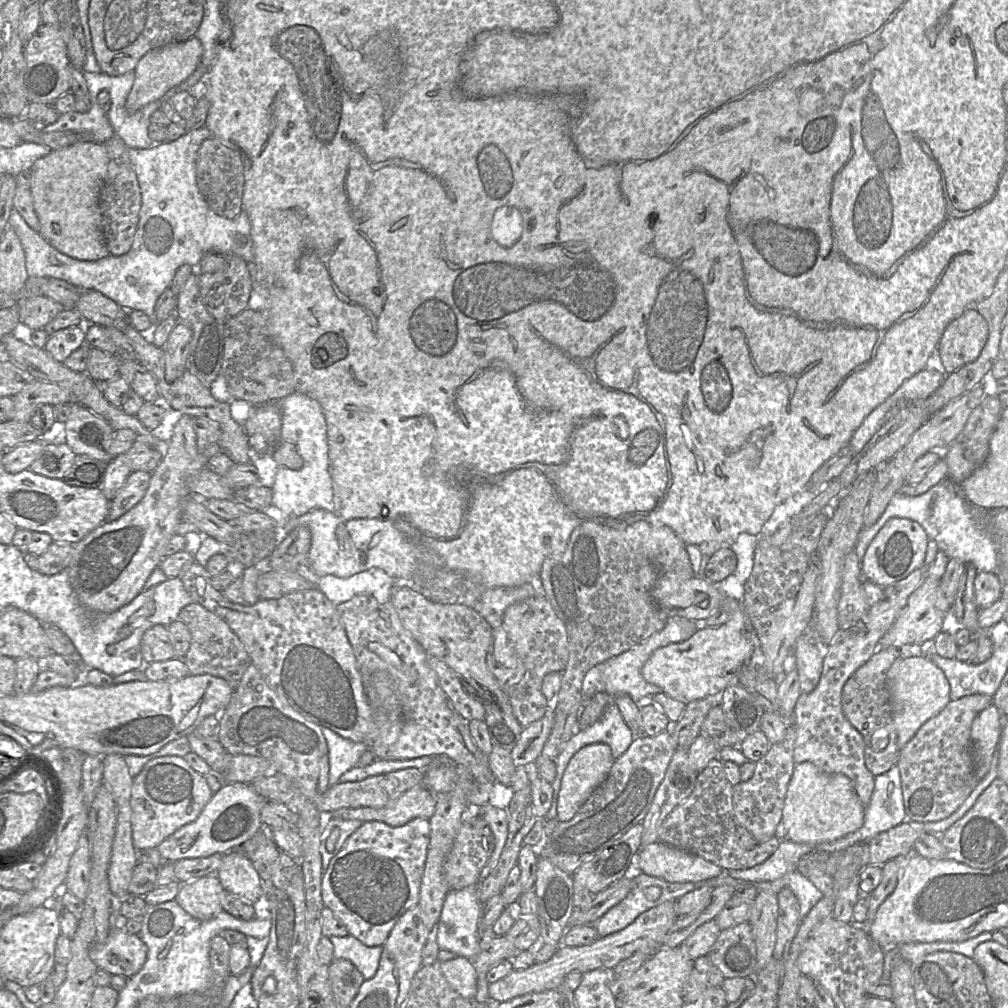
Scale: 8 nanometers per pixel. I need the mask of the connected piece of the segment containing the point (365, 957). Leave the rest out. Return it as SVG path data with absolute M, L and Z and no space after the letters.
M351 935L331 936L329 940L333 944L334 960L350 961L363 975L364 980L374 977L383 951L382 946L368 947Z

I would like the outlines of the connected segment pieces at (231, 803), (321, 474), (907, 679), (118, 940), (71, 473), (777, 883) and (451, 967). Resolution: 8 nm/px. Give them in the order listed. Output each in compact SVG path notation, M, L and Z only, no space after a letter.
M224 784L220 791L212 796L195 821L167 837L157 850L165 861L175 862L240 849L248 839L264 827L260 818L264 802L265 800L251 784Z
M293 393L277 401L282 414L281 442L292 443L303 460L299 470L279 467L272 491L272 507L287 517L300 517L321 509L335 513L333 482L330 476L327 426L320 404L301 393Z
M899 657L887 672L897 745L902 750L927 721L937 716L951 701L950 686L943 671L926 657Z
M112 927L104 941L92 945L89 957L98 969L129 978L143 967L147 951L137 934L130 934L123 927Z
M76 455L74 464L61 480L69 486L98 488L103 481L105 465L86 455Z
M797 871L787 873L773 881L755 884L759 891L770 891L777 895L782 888L789 888L798 899L802 919L824 897L824 894L807 877Z
M456 957L447 961L438 961L438 966L449 985L465 999L474 1000L477 993L477 972L472 960Z

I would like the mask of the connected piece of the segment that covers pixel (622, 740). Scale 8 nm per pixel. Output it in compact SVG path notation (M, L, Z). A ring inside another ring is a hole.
M613 701L609 703L598 721L586 729L577 731L554 760L556 776L551 783L553 799L544 821L557 818L557 804L562 777L570 760L578 751L591 744L604 743L611 748L613 759L616 760L626 752L635 737L636 735L625 723L620 710Z

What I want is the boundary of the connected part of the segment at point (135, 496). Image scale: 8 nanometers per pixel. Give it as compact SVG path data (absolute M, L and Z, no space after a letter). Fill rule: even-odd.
M131 472L123 486L110 501L107 521L115 520L133 508L145 495L150 478L150 472Z

